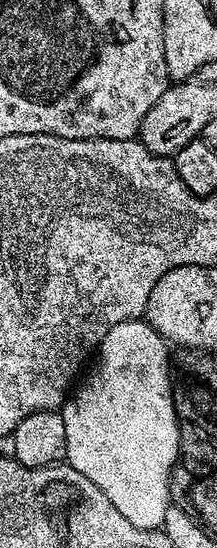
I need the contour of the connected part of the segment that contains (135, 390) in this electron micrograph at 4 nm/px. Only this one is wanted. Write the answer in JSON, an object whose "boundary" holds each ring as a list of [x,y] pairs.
{"boundary":[[[127,319],[114,325],[100,342],[95,356],[96,368],[83,376],[84,384],[82,379],[74,393],[64,400],[60,411],[66,425],[68,464],[78,469],[78,473],[90,477],[130,525],[147,531],[163,528],[170,506],[168,495],[173,494],[172,468],[180,457],[180,426],[172,400],[174,378],[168,372],[168,350],[169,344],[147,321]]]}

